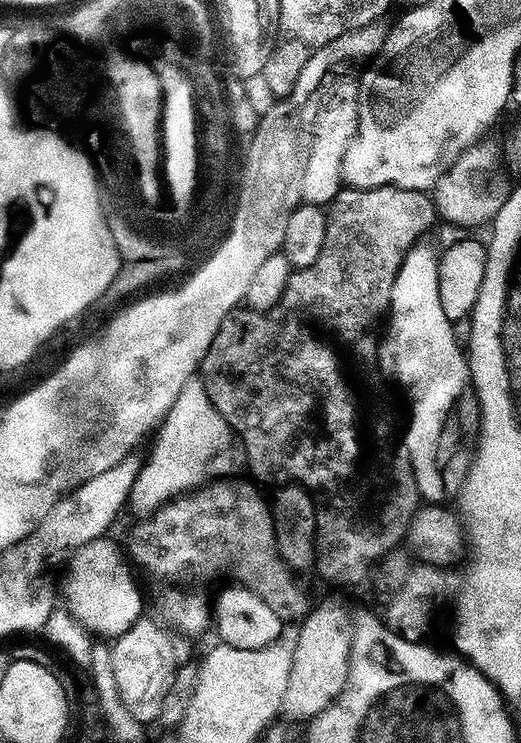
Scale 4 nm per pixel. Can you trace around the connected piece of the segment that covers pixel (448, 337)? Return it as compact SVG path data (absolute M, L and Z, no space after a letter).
M428 242L417 243L402 262L387 324L388 333L383 333L378 344L378 368L385 377L400 380L408 391L408 425L404 436L402 432L402 448L412 464L421 497L427 503L443 505L451 496L459 497L472 466L480 431L480 403L472 389L465 349L456 341L453 321L442 314L442 302L438 302L438 252Z

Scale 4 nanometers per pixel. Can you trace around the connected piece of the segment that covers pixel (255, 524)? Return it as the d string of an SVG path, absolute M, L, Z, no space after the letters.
M220 480L217 484L205 483L203 486L183 493L175 500L155 509L149 520L144 520L132 532L132 548L136 556L148 567L156 588L160 591L160 604L164 607L167 623L180 631L184 638L200 636L214 624L214 604L208 600L208 587L219 576L232 575L237 585L249 588L262 597L278 614L282 622L288 620L303 621L312 611L314 599L302 581L296 580L297 573L289 568L280 556L280 547L276 545L276 522L273 509L260 497L261 489L255 483L243 484L240 480Z

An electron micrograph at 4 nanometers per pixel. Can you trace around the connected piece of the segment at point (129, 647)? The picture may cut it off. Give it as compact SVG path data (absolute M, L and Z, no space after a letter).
M147 618L138 619L134 626L130 626L130 630L115 637L110 644L118 694L122 694L122 702L126 702L130 714L134 714L134 718L138 718L145 726L151 725L151 720L152 723L159 721L162 702L170 698L178 669L173 637L168 637L169 629L161 624L155 624Z

